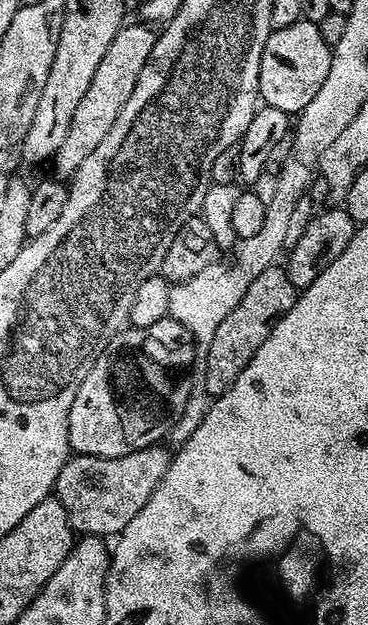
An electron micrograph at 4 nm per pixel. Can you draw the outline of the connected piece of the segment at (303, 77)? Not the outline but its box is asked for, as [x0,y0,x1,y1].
[258,20,332,116]

